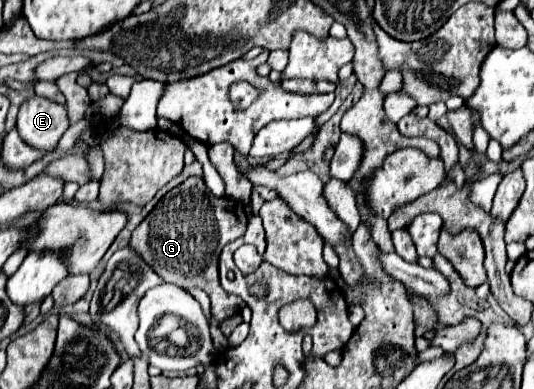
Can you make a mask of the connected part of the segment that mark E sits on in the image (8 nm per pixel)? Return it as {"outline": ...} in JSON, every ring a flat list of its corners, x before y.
{"outline":[[31,97,19,107,17,131,25,143,39,151,51,151,69,127,67,107,45,97]]}

